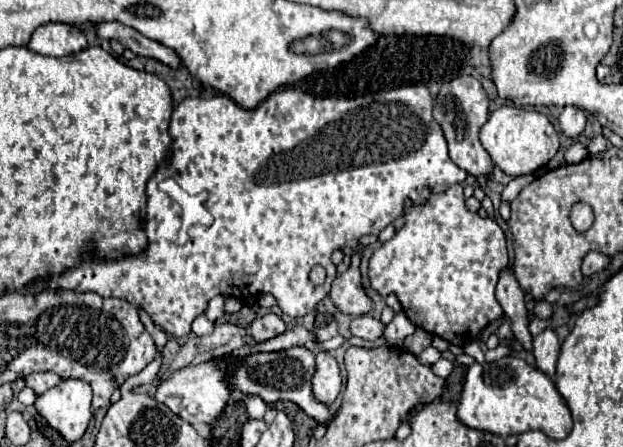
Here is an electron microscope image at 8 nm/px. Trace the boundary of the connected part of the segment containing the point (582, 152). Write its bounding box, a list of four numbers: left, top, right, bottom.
[565,142,588,164]

